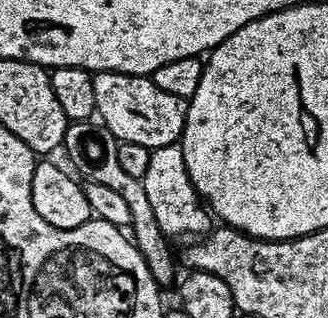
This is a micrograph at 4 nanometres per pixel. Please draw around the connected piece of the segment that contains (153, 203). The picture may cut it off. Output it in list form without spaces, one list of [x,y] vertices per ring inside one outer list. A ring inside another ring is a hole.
[[[180,144],[167,145],[152,150],[150,167],[146,167],[146,175],[142,179],[146,199],[150,199],[150,211],[154,211],[154,219],[158,227],[169,239],[193,235],[207,235],[214,228],[214,217],[206,208],[200,192],[192,188],[192,180],[186,171],[186,155]],[[169,173],[172,177],[167,177]],[[184,192],[188,194],[184,194]],[[191,233],[196,233],[192,234]]]

